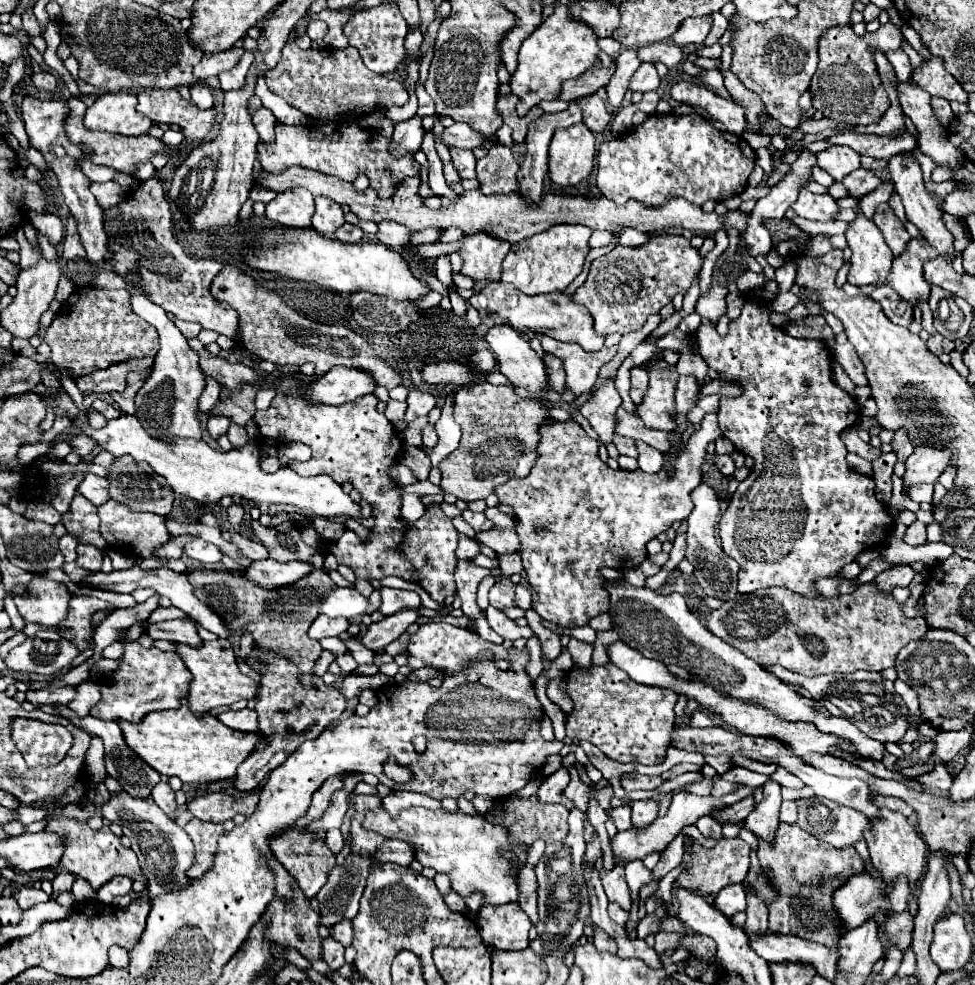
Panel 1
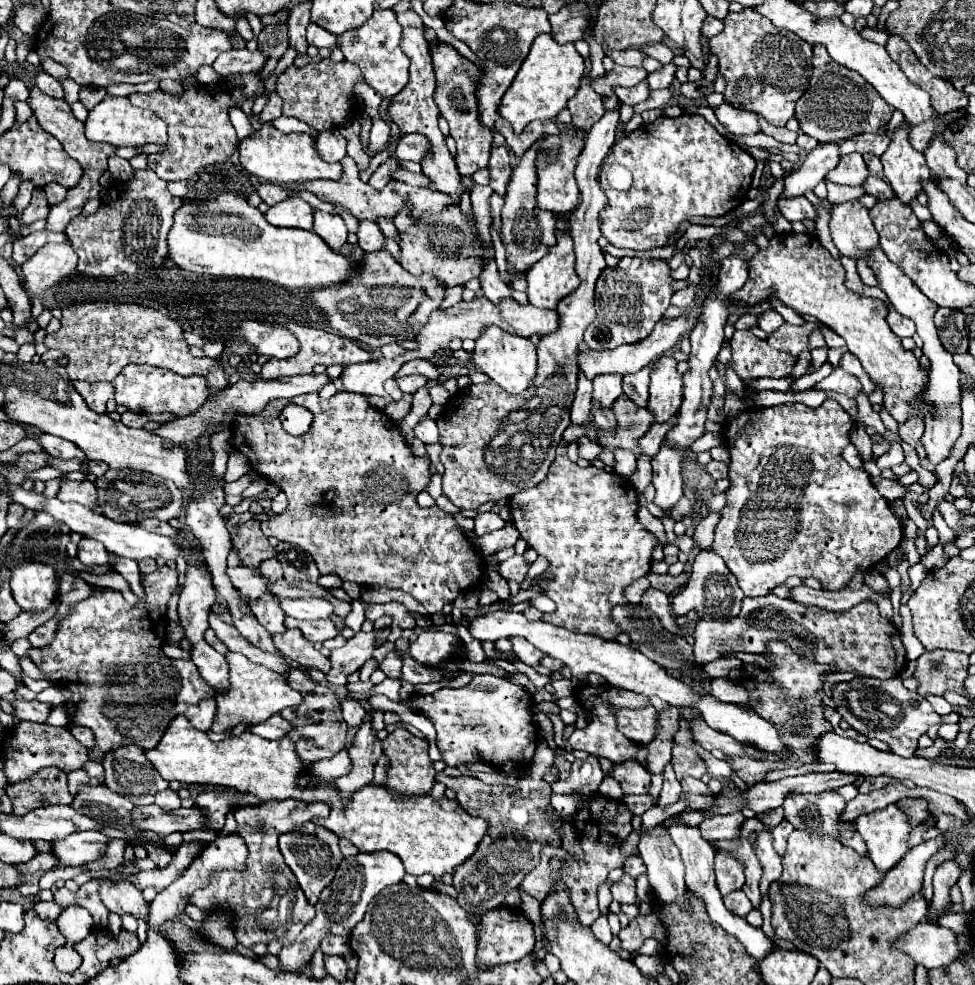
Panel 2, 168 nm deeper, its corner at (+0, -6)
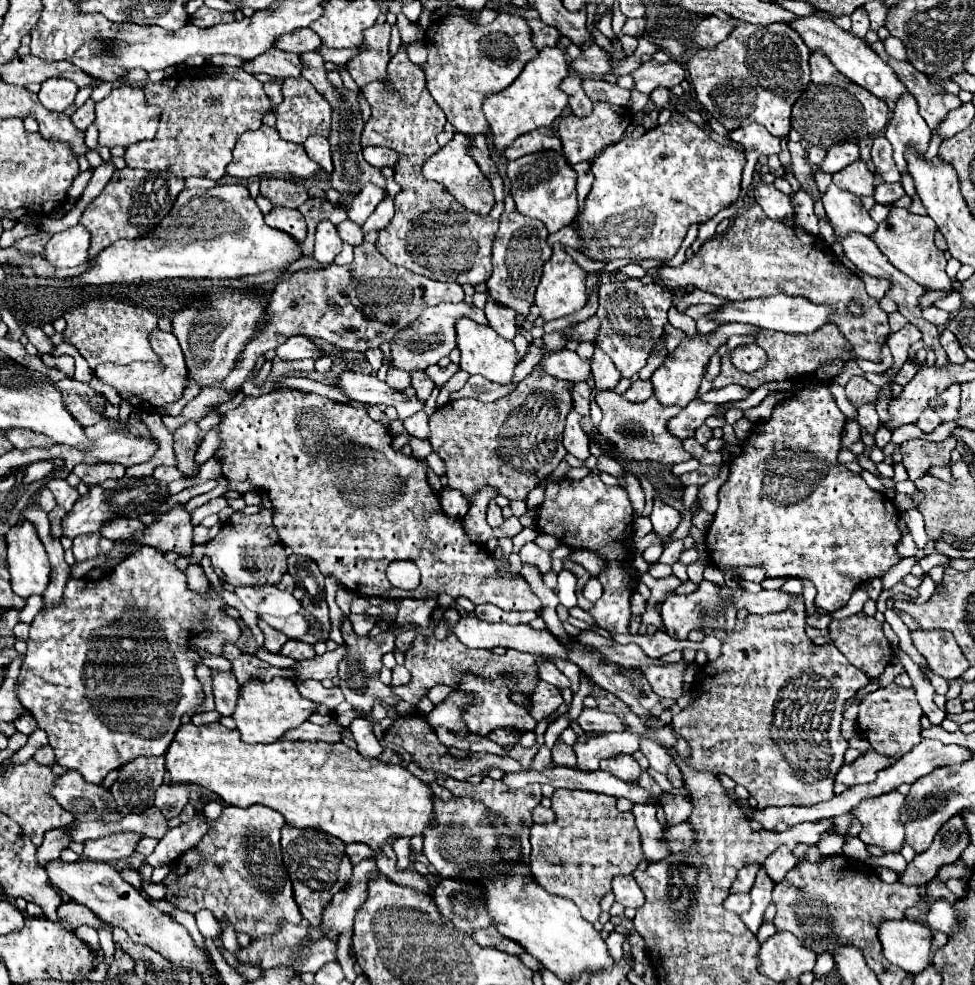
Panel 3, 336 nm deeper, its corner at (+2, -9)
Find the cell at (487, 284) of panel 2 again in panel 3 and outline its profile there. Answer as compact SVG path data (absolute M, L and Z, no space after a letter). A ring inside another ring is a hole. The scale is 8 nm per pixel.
M487 295L487 305L485 305L485 315L489 319L489 325L507 341L511 341L517 333L515 321L517 321L517 313L507 309L507 307L499 307L499 303L495 303L495 299L491 299Z

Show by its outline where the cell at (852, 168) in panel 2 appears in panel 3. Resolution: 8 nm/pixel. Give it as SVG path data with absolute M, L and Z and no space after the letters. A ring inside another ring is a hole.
M855 161L851 165L847 165L843 171L835 173L833 175L833 183L849 193L855 193L855 195L873 195L873 173L869 171L867 163L865 161Z

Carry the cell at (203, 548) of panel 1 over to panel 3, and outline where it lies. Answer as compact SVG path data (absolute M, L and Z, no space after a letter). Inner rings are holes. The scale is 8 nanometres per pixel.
M235 587L235 593L247 609L257 615L289 617L303 611L303 603L295 599L289 591L279 591L277 587Z

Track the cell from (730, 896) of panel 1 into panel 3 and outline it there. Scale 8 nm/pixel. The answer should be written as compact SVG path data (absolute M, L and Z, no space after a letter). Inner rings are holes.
M745 893L745 895L729 895L729 897L723 901L723 907L725 907L727 911L733 911L733 913L741 915L741 913L749 911L749 907L751 907L751 897L749 897L747 893Z

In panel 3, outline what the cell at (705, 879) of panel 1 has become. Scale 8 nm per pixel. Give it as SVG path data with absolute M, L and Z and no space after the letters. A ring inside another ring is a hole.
M751 865L751 867L745 867L737 873L737 879L735 883L731 885L731 891L729 893L749 893L753 883L755 883L755 873L757 873L759 865Z

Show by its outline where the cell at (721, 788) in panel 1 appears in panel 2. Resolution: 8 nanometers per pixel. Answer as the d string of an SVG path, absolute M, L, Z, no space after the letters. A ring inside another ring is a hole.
M687 776L687 778L683 778L681 780L681 786L683 786L683 790L689 790L689 792L709 792L709 788L707 788L707 784L703 784L699 778L691 778L691 776Z

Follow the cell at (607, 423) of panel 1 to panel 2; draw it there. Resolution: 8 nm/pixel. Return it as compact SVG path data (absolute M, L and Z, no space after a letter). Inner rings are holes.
M599 374L593 378L593 398L603 404L605 408L611 408L613 400L621 396L621 376L617 374Z

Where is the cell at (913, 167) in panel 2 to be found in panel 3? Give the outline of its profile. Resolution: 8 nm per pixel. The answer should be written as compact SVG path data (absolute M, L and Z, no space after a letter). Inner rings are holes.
M905 93L899 101L897 107L891 115L891 121L885 129L885 137L893 145L893 159L901 175L907 175L907 161L905 161L905 151L909 147L917 149L919 155L927 151L929 139L931 139L931 129L927 127L925 119L917 111L917 101L911 93Z

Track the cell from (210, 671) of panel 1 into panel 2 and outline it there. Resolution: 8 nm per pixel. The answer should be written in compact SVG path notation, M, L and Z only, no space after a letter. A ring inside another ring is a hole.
M235 652L227 654L227 662L229 662L231 684L229 684L227 692L217 694L217 716L211 726L213 732L227 732L239 724L247 724L251 728L253 724L265 722L267 718L279 714L281 710L299 706L303 702L301 692L291 688L289 682L285 680L285 676L281 676L265 666L253 664L243 654L235 654Z

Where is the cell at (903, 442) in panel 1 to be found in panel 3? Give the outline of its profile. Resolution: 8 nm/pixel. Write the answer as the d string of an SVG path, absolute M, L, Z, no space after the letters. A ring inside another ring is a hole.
M925 409L923 411L923 415L919 417L919 423L915 423L923 433L931 433L931 431L935 431L939 425L941 425L941 421L939 421L939 417L931 411L931 409Z

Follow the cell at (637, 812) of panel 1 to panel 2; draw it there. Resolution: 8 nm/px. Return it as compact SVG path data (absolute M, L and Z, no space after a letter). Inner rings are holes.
M667 764L665 772L663 772L663 790L659 796L659 806L663 808L669 804L675 804L679 800L679 792L681 792L681 784L673 772L673 766Z

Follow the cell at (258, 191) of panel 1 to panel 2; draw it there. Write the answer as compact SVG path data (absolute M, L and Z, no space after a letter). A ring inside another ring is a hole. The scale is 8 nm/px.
M261 184L257 192L267 206L273 206L291 196L291 190L287 186L279 186L279 184Z

